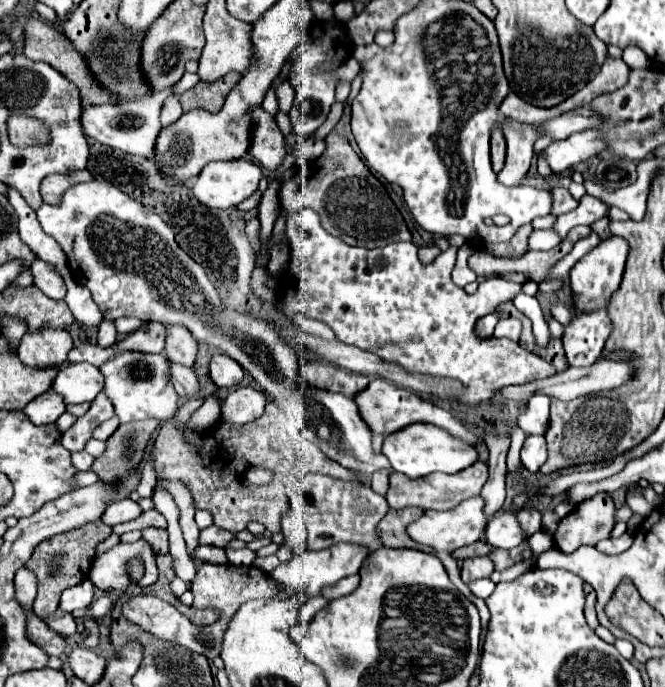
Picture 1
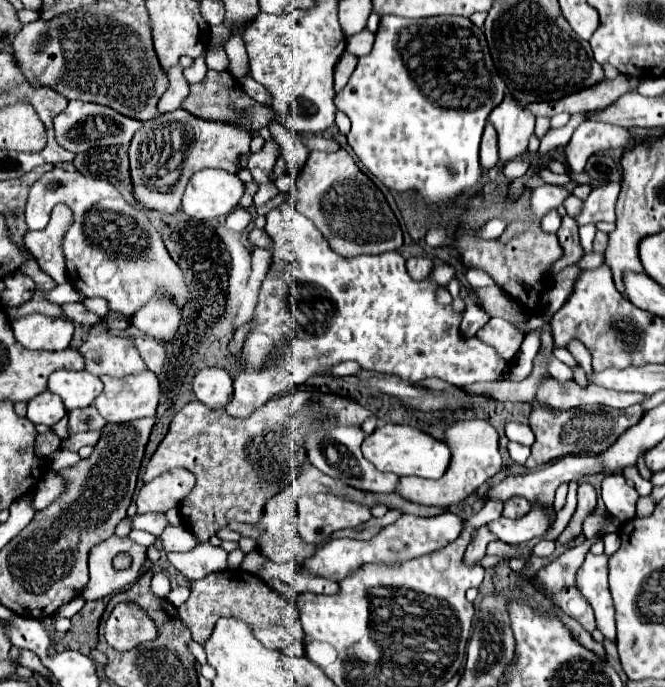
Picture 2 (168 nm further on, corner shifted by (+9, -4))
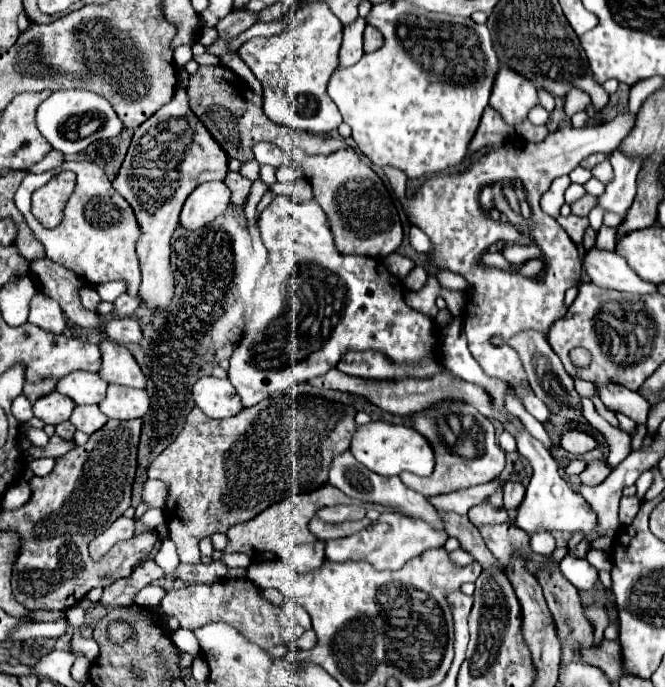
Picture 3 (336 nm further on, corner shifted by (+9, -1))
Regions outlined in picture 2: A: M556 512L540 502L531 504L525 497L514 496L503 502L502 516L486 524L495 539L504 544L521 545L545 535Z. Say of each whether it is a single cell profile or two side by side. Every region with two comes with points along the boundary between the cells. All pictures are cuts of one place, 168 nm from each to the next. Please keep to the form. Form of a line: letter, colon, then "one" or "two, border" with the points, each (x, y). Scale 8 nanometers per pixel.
A: two, border (531, 504), (530, 508), (522, 516), (517, 518), (501, 516)

